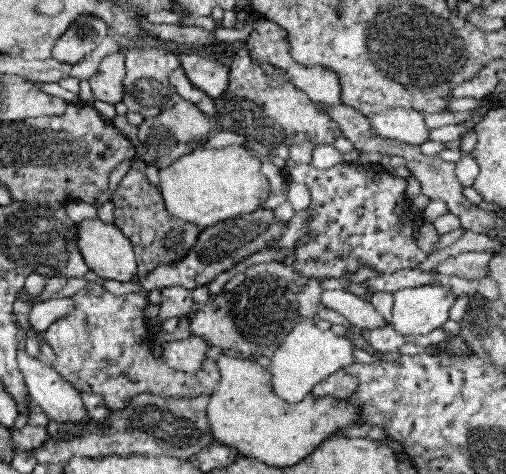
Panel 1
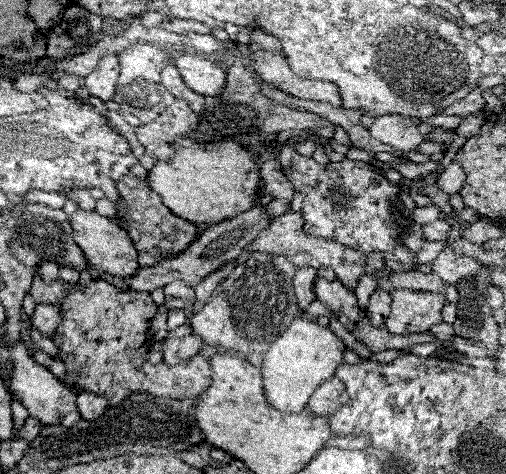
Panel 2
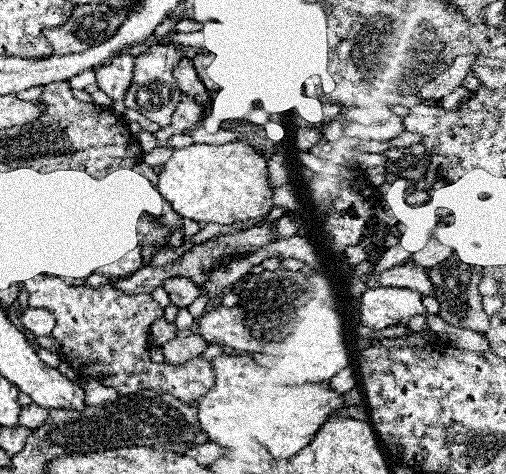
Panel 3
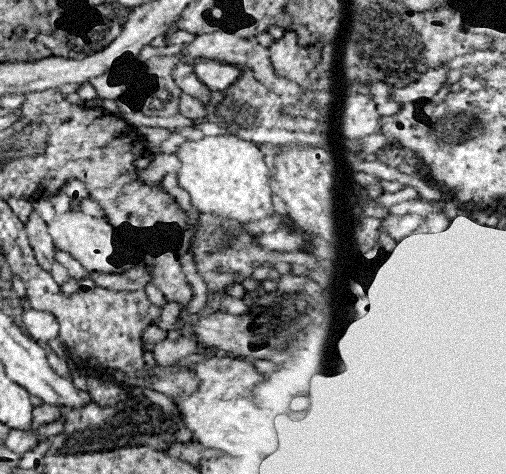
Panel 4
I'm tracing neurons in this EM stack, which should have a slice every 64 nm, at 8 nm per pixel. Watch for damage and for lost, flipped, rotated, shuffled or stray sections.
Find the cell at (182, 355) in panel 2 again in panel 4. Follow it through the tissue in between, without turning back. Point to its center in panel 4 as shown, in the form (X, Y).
(166, 353)

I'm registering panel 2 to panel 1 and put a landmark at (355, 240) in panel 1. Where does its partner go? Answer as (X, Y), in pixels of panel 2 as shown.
(353, 231)

